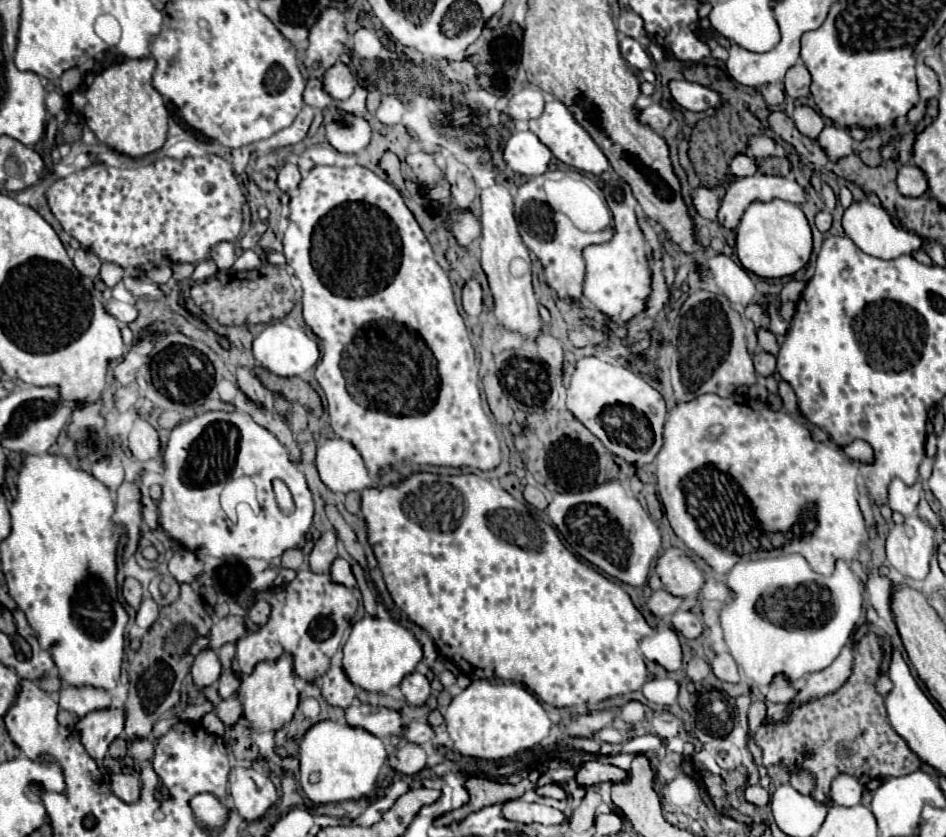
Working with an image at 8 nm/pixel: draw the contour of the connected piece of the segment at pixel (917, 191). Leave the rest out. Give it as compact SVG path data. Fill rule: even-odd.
M903 165L897 173L897 189L905 197L921 197L929 191L929 183L921 167Z

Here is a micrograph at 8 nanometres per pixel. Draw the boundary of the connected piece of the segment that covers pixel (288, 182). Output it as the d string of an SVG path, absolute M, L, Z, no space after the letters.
M285 163L281 169L279 169L279 177L277 177L277 187L281 191L291 191L291 189L297 189L301 181L301 171L295 163Z

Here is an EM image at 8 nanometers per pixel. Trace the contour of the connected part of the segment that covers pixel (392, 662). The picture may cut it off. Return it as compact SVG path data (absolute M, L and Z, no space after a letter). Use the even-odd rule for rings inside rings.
M365 615L351 627L349 639L343 647L343 669L351 683L361 689L387 693L391 687L397 687L405 675L411 675L417 663L423 659L423 647L415 635L393 619L379 619Z

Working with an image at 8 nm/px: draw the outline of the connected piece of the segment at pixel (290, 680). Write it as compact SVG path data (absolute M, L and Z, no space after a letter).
M287 653L273 661L259 661L249 677L241 681L239 695L243 697L243 713L247 723L257 731L275 731L291 721L299 705L297 675L293 671L293 655Z

